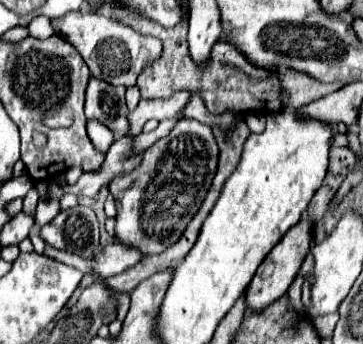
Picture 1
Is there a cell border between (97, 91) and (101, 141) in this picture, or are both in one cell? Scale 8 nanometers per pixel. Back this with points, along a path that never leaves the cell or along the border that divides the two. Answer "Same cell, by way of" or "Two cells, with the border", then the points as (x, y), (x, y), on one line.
Two cells, with the border (87, 120), (102, 123), (102, 125), (105, 125), (112, 131), (115, 138)

